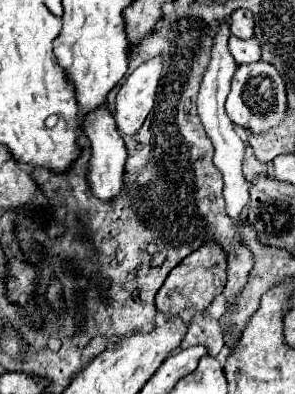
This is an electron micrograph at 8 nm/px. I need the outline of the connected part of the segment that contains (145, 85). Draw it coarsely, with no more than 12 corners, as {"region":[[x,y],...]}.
{"region":[[163,57],[137,67],[115,99],[119,131],[137,133],[153,109]]}

